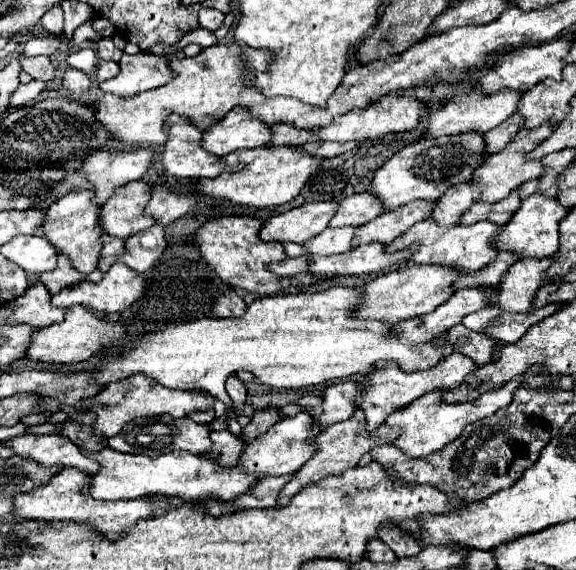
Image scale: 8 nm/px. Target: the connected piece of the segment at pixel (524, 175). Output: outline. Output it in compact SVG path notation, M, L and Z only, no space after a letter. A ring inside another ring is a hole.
M548 121L548 123L542 123L542 125L536 127L536 129L522 129L522 131L516 135L514 143L510 143L510 147L502 149L500 153L490 155L490 159L486 159L486 163L480 167L478 175L474 177L474 181L482 183L482 199L480 199L480 201L486 201L486 203L500 201L500 199L508 197L514 187L522 185L522 183L528 181L528 179L540 177L540 175L546 171L546 167L542 167L542 161L540 161L540 159L528 159L528 153L530 153L532 149L536 149L552 131L554 131L554 127L552 127L550 121Z

